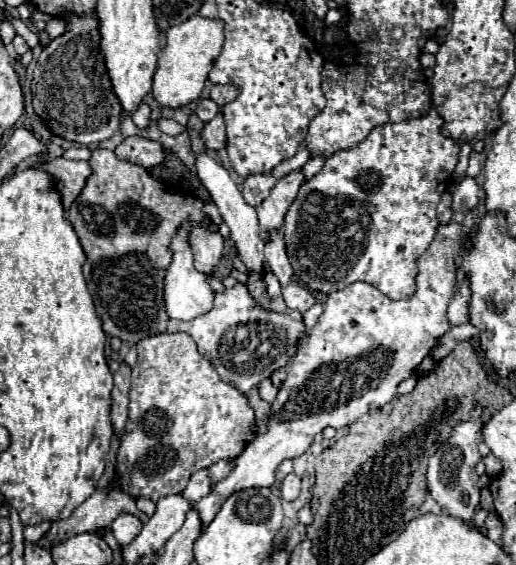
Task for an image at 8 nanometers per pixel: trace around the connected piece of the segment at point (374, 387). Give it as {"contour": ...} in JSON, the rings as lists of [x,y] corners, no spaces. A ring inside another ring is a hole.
{"contour":[[[451,221],[449,225],[439,225],[437,235],[433,243],[427,247],[427,251],[417,259],[419,273],[415,277],[415,293],[411,293],[405,299],[393,301],[387,295],[383,295],[379,289],[375,289],[369,283],[351,283],[343,291],[329,293],[327,301],[323,303],[323,315],[319,321],[311,327],[307,341],[301,345],[297,355],[293,357],[287,379],[281,385],[277,399],[271,405],[271,417],[267,421],[267,431],[257,435],[243,453],[235,459],[233,471],[227,479],[219,481],[209,495],[205,495],[197,505],[199,519],[203,527],[207,527],[213,517],[217,515],[219,507],[225,503],[225,499],[241,489],[249,487],[271,487],[273,485],[273,473],[277,465],[283,459],[295,459],[303,455],[309,445],[313,443],[313,437],[319,435],[325,427],[345,427],[353,421],[357,421],[361,415],[365,415],[371,409],[381,409],[385,403],[389,403],[397,395],[397,385],[413,375],[421,361],[431,353],[435,343],[445,335],[445,331],[451,327],[445,313],[451,297],[455,295],[457,285],[457,267],[455,267],[455,253],[459,251],[459,239],[461,239],[461,225],[457,221]]]}

